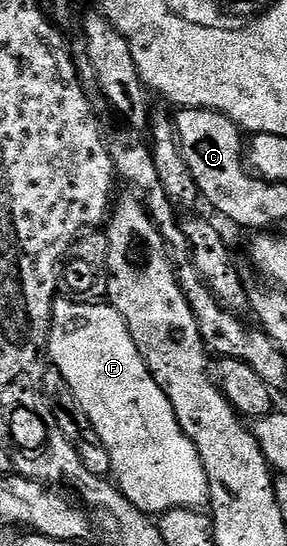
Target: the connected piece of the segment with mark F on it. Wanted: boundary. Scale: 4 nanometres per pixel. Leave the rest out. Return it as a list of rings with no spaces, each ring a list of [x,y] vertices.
[[[66,296],[56,297],[55,307],[51,310],[51,338],[47,342],[47,352],[50,365],[55,366],[57,372],[61,372],[61,376],[65,376],[65,384],[69,384],[73,396],[77,396],[77,404],[81,404],[81,408],[85,408],[85,416],[89,416],[89,424],[93,424],[93,428],[97,428],[97,436],[101,436],[101,444],[105,444],[105,448],[109,452],[111,474],[113,475],[113,482],[115,478],[116,484],[119,485],[116,486],[118,493],[126,496],[141,513],[152,516],[158,516],[177,508],[197,510],[208,505],[211,493],[209,492],[209,480],[205,476],[201,456],[197,452],[193,440],[189,440],[189,436],[181,428],[181,424],[173,412],[173,404],[167,399],[165,392],[157,384],[157,380],[153,380],[153,376],[149,372],[137,344],[133,344],[133,336],[129,332],[127,321],[115,311],[114,306],[104,304],[102,301],[72,302]]]

